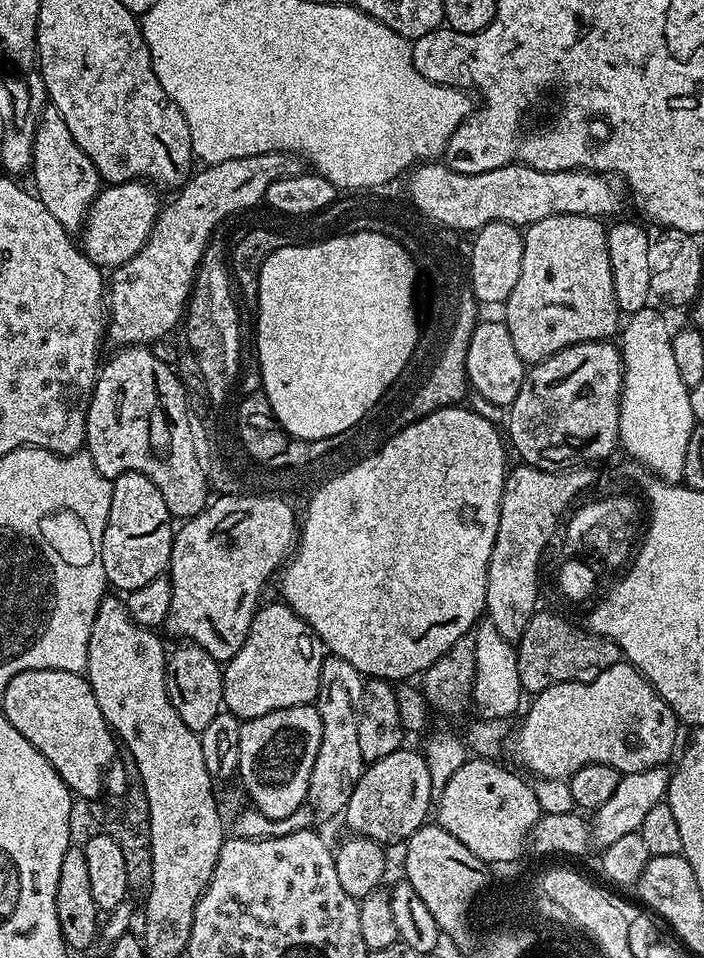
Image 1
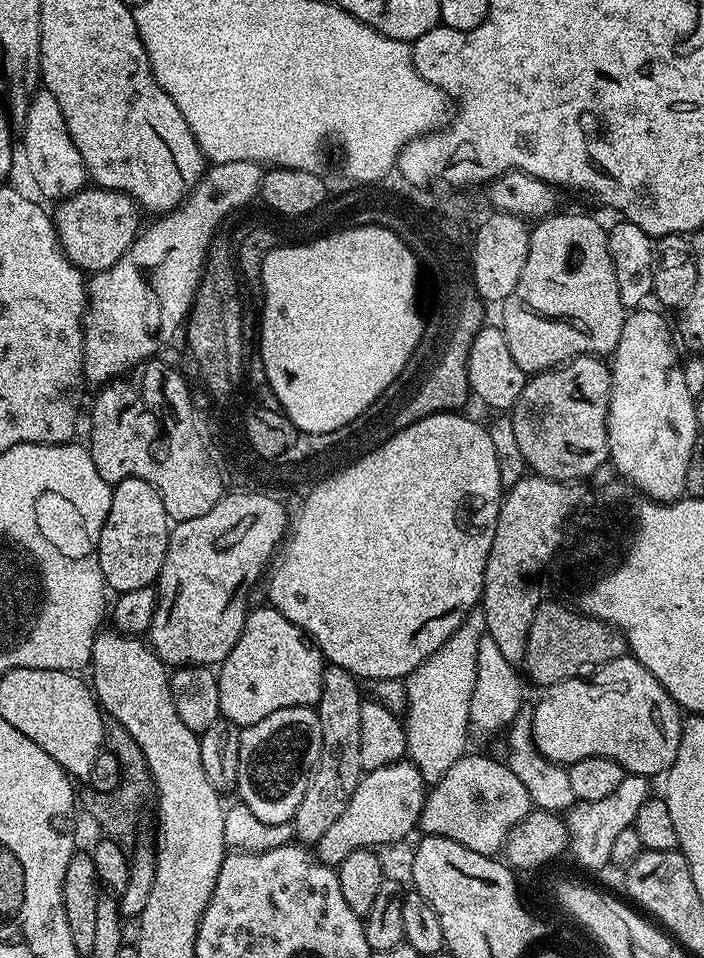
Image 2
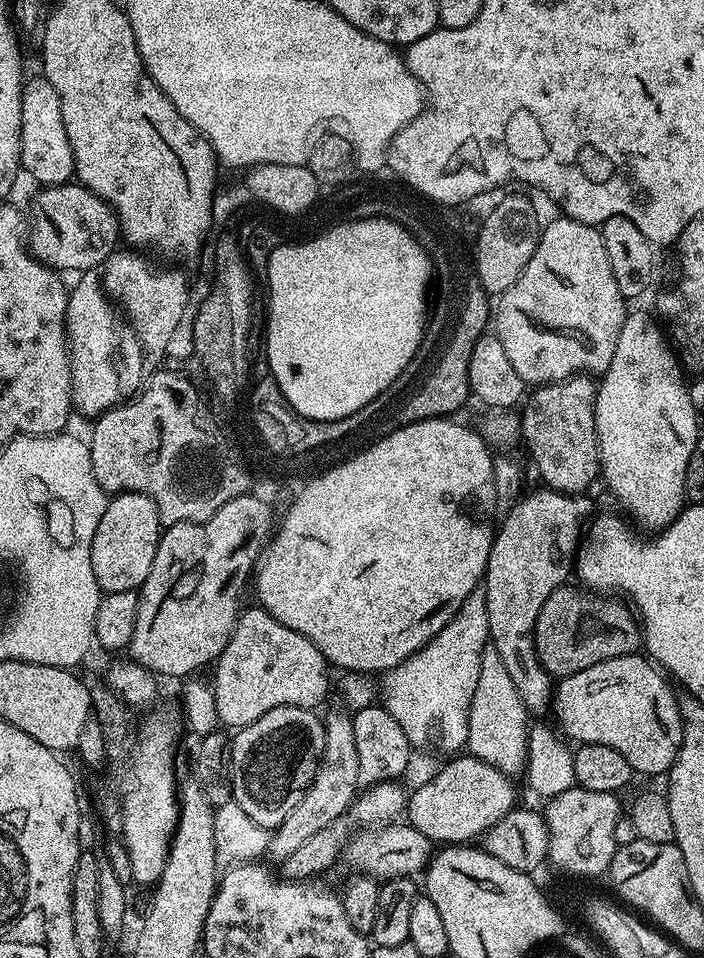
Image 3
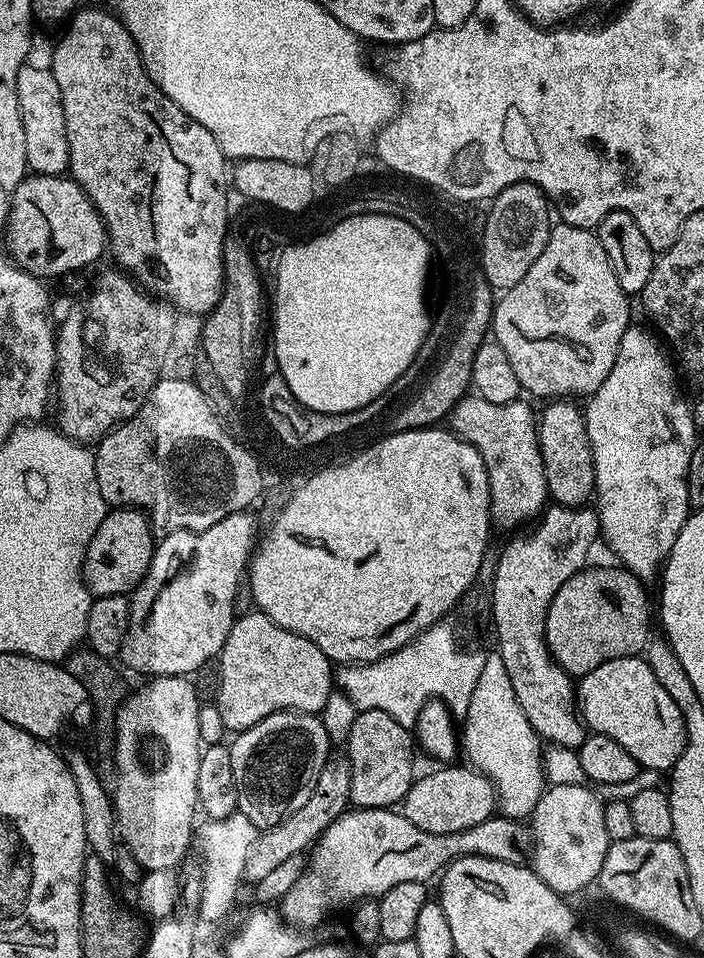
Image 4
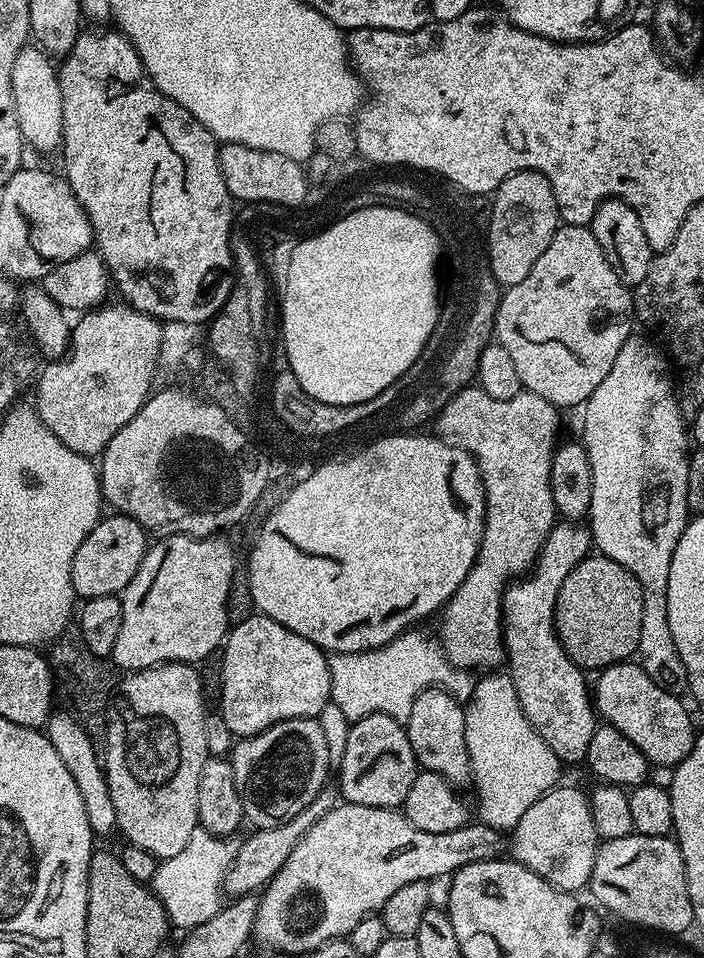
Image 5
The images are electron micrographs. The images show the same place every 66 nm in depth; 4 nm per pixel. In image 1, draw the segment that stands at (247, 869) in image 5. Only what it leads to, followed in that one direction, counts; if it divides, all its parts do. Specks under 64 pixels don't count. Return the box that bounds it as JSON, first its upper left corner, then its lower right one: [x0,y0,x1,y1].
[307,655,366,820]

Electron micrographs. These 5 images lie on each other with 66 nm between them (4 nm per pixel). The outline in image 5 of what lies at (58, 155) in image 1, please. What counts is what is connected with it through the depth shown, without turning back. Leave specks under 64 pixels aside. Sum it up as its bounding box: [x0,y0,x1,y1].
[10,46,64,152]

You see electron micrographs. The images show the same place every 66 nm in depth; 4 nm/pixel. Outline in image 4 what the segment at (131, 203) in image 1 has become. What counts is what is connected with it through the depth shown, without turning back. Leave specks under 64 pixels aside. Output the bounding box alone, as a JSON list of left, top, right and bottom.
[7,175,108,278]

